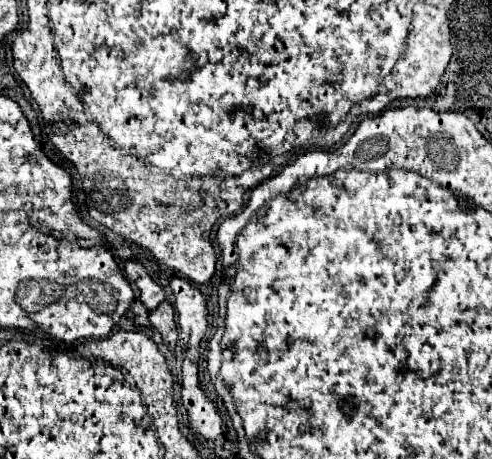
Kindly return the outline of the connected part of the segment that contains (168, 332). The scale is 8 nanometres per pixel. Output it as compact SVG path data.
M163 300L153 312L149 312L149 320L159 330L161 338L163 338L163 344L169 350L173 350L175 342L177 342L177 326L175 326L175 320L173 320L171 304L167 300Z

